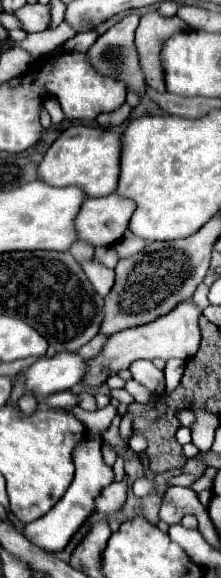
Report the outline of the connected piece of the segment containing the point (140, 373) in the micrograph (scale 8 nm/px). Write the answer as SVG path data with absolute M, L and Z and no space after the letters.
M135 360L129 366L129 372L133 374L133 380L137 380L145 388L149 388L151 394L163 394L163 390L165 390L165 376L163 376L163 370L157 370L153 366L153 362L149 362L149 360Z

